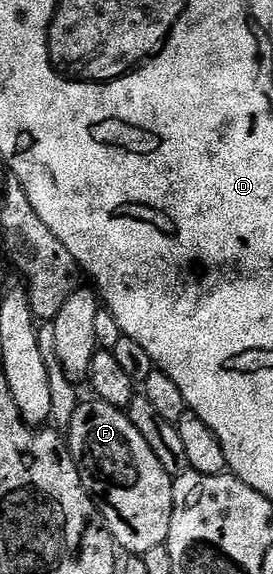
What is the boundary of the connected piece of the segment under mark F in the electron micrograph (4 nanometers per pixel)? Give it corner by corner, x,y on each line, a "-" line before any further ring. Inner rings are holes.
98,399
90,400
80,400
71,420
69,444
79,465
83,486
97,502
112,542
120,550
128,549
126,552
131,555
166,545
173,519
172,474
161,467
161,459
153,455
153,447
145,443
141,431
133,427
124,410

